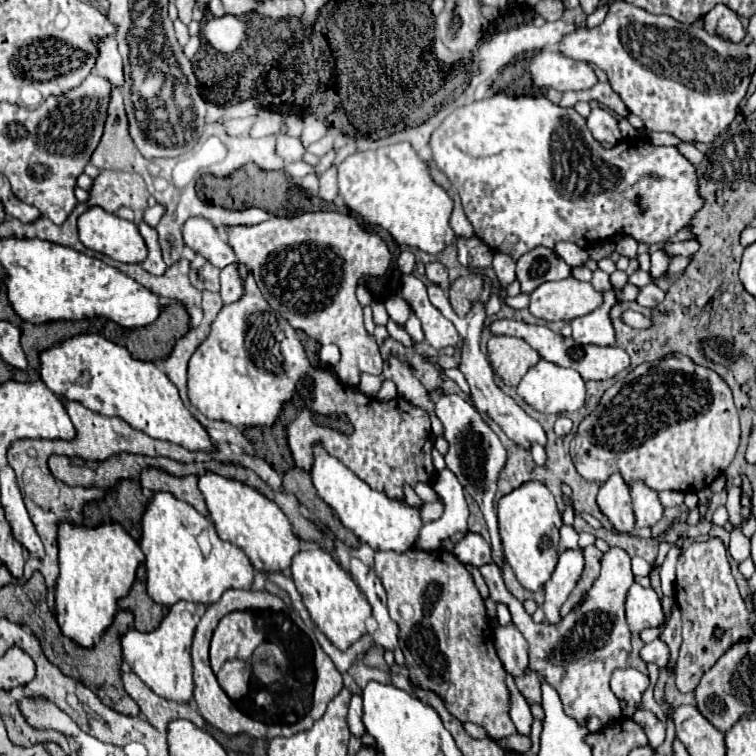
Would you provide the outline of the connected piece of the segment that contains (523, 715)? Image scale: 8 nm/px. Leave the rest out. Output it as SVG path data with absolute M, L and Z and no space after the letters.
M508 676L508 686L510 686L510 698L512 698L512 706L510 706L512 722L514 722L516 730L518 730L518 734L528 736L534 716L530 714L530 706L528 706L526 700L522 698L522 694L518 694L518 690L516 690L516 686L514 686L514 678L510 678L510 676Z

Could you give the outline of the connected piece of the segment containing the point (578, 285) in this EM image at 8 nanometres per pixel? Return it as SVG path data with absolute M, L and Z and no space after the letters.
M576 278L544 282L530 294L530 312L546 322L570 322L596 310L600 304L602 294L598 294L590 282Z

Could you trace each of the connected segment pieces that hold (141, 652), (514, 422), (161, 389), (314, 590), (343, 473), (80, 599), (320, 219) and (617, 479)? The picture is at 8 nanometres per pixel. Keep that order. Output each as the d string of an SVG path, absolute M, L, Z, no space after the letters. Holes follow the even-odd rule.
M176 602L170 606L168 616L162 620L160 628L154 632L138 632L128 630L122 638L122 652L124 662L130 666L130 670L158 696L188 704L194 698L194 680L192 680L192 658L190 658L190 646L194 630L204 616L206 606L196 602Z
M476 302L472 304L472 310L464 316L464 318L458 318L456 314L446 314L446 318L456 326L458 334L462 336L462 348L460 348L460 366L458 370L466 376L468 384L470 384L470 400L472 404L476 406L476 410L480 414L488 414L502 430L504 434L514 440L518 446L522 448L530 448L532 442L538 442L538 444L546 444L546 434L542 430L542 426L530 418L508 394L504 394L496 384L494 384L494 372L492 372L492 366L490 362L486 360L486 356L482 354L480 350L480 334L482 334L482 326L484 326L484 320L486 320L486 312L484 312L484 306L486 302Z
M82 334L42 352L40 362L40 376L56 396L80 402L96 414L122 418L134 430L158 440L180 444L186 450L216 452L208 432L188 412L188 408L184 408L178 388L166 378L166 374L152 362L134 360L126 348L104 340L98 334ZM84 374L90 376L86 384L82 384L80 378Z
M316 546L298 552L292 560L292 580L302 596L306 610L310 612L312 622L338 650L348 650L366 634L364 622L372 614L372 608L350 574L344 572L326 550Z
M314 446L314 458L312 482L318 496L336 512L340 522L360 538L360 542L368 544L372 550L394 552L406 552L414 546L414 540L422 528L420 512L416 508L406 508L398 500L390 500L386 494L372 490L348 466L320 446Z
M60 524L60 576L56 584L56 620L66 638L82 648L94 648L100 636L110 628L118 600L128 596L136 568L144 562L144 554L136 540L120 524L104 524L98 528Z
M310 212L294 218L270 216L258 226L232 226L226 230L228 244L234 248L238 258L250 266L262 296L272 310L282 314L294 330L306 332L320 344L336 344L340 348L340 362L334 366L338 380L344 386L356 388L360 374L382 374L384 360L380 356L376 340L364 330L362 306L356 300L356 284L362 276L384 276L390 266L390 252L386 242L372 230L364 228L354 216L338 212Z
M614 472L598 490L598 506L610 518L616 530L630 532L634 528L634 512L630 502L630 488L620 472Z

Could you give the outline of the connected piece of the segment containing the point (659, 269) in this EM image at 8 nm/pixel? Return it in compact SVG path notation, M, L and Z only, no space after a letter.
M660 248L660 250L656 250L654 254L650 254L650 262L652 262L652 266L650 266L650 274L652 274L652 276L662 276L662 274L666 274L670 256L666 256L664 250Z

